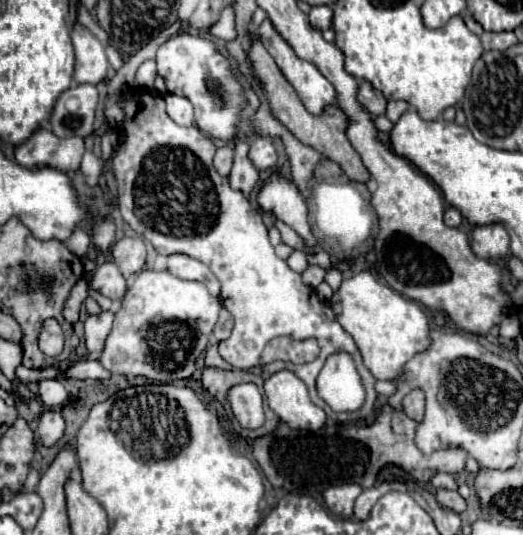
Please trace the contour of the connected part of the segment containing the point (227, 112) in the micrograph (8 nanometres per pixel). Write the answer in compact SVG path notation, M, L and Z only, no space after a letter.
M187 32L171 36L157 50L157 72L165 78L167 90L171 94L189 98L195 108L195 122L205 134L219 140L229 140L235 136L239 126L239 112L245 108L243 86L237 82L229 60L215 42Z

